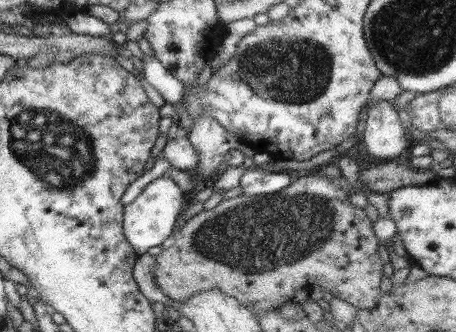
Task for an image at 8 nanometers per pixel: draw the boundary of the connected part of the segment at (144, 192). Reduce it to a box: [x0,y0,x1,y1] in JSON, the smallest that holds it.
[122,176,187,256]

